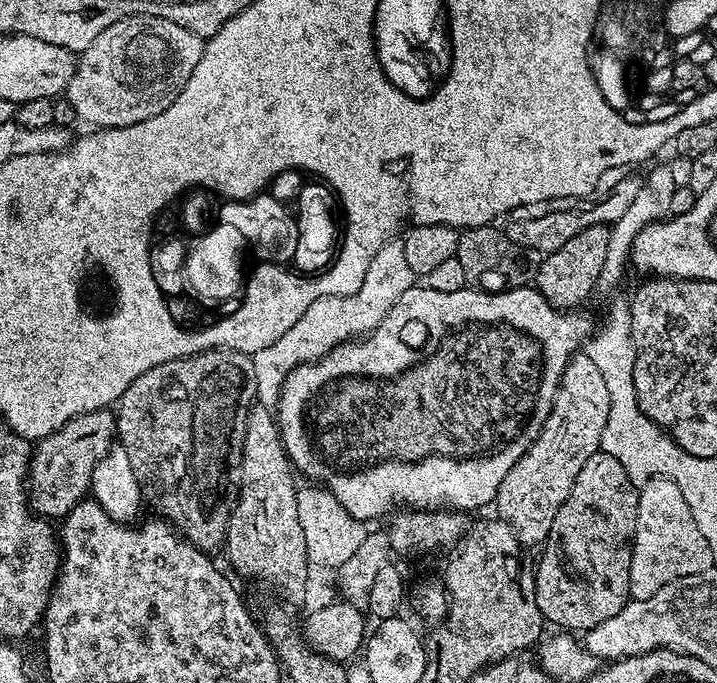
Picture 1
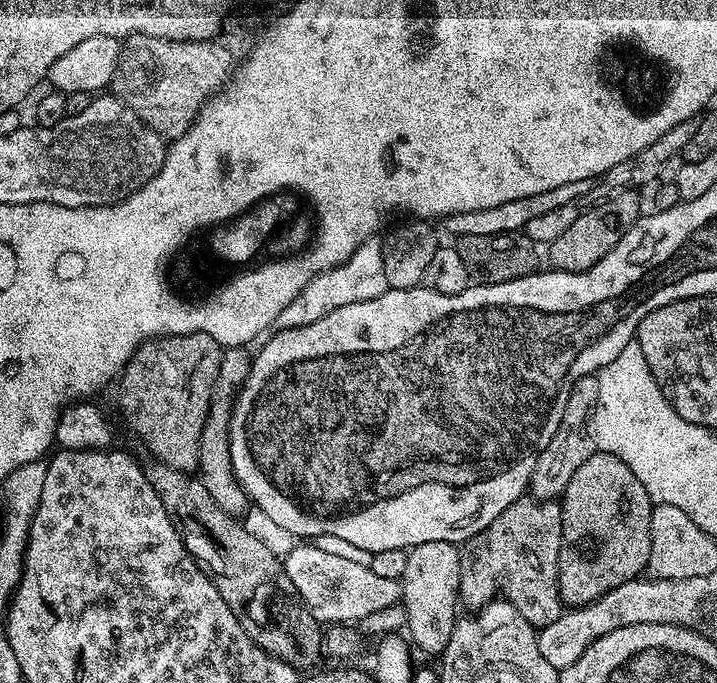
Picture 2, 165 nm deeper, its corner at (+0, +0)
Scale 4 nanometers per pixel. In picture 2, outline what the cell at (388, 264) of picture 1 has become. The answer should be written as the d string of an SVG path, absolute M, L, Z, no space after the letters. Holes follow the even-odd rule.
M379 235L366 238L352 254L333 268L319 272L298 294L288 306L274 318L272 328L275 331L290 330L298 326L308 326L310 322L318 322L318 318L326 318L330 310L338 310L338 306L350 306L350 302L366 302L370 298L378 298L378 294L388 291L386 272L382 270L382 240Z

